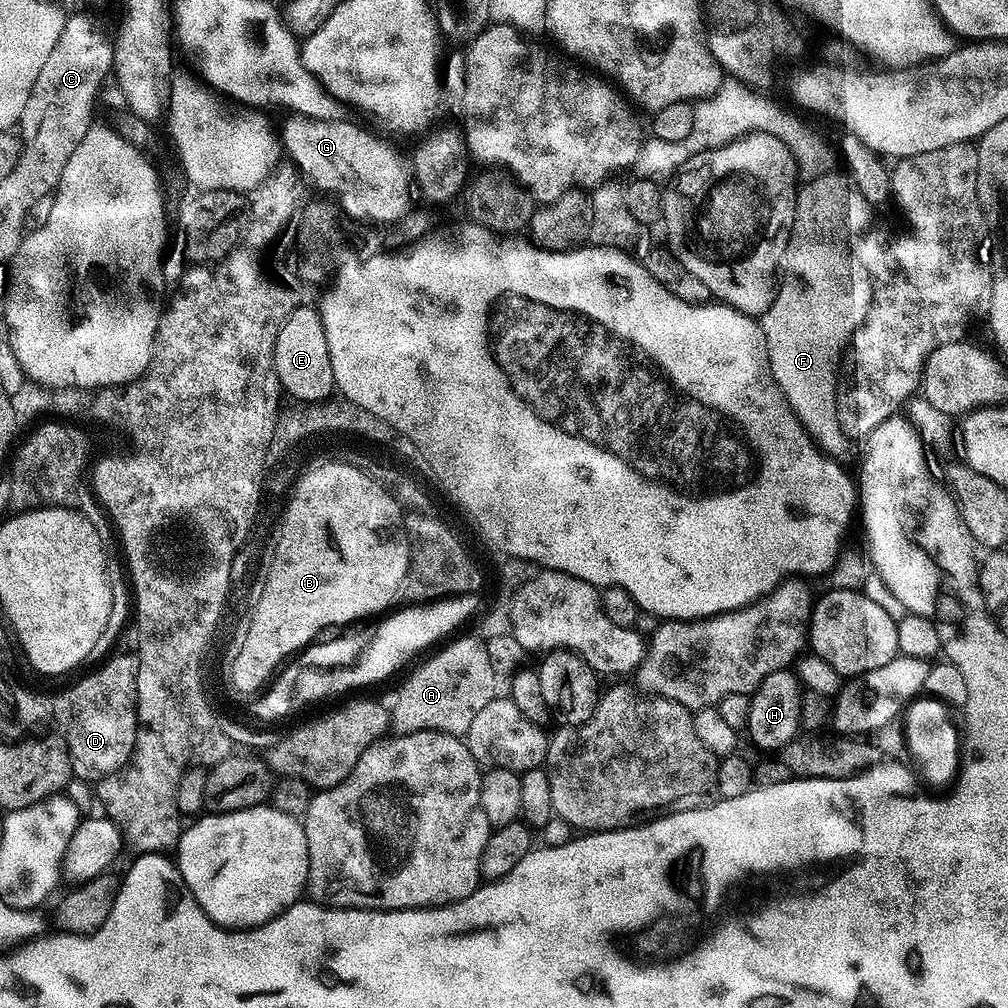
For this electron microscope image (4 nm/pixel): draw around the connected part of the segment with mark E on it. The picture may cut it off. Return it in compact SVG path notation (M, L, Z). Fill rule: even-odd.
M315 307L295 308L290 318L282 322L282 330L278 330L274 346L274 364L284 392L293 401L327 401L333 395L336 378L331 362L328 331Z

